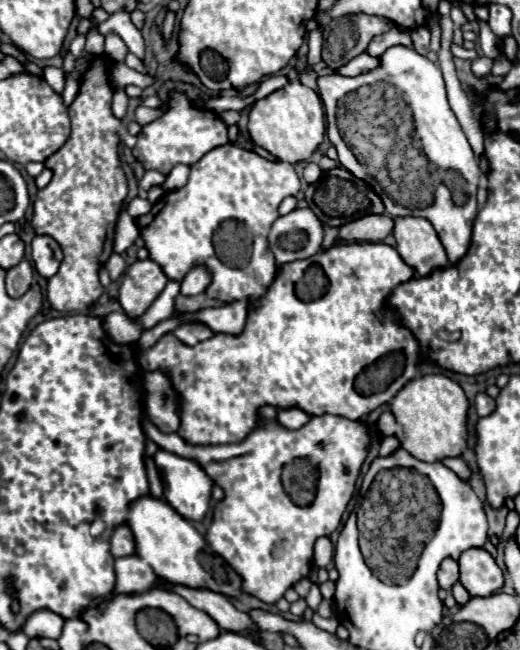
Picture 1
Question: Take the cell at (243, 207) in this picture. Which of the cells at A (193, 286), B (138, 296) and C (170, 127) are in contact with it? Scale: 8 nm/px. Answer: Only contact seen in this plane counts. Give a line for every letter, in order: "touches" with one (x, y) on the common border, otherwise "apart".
A: touches (207, 269)
B: touches (160, 266)
C: touches (210, 151)

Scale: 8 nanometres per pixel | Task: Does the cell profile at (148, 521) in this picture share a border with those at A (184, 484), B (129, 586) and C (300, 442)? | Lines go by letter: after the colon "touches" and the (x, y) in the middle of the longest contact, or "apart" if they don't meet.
A: touches (177, 511)
B: touches (147, 563)
C: touches (222, 559)

